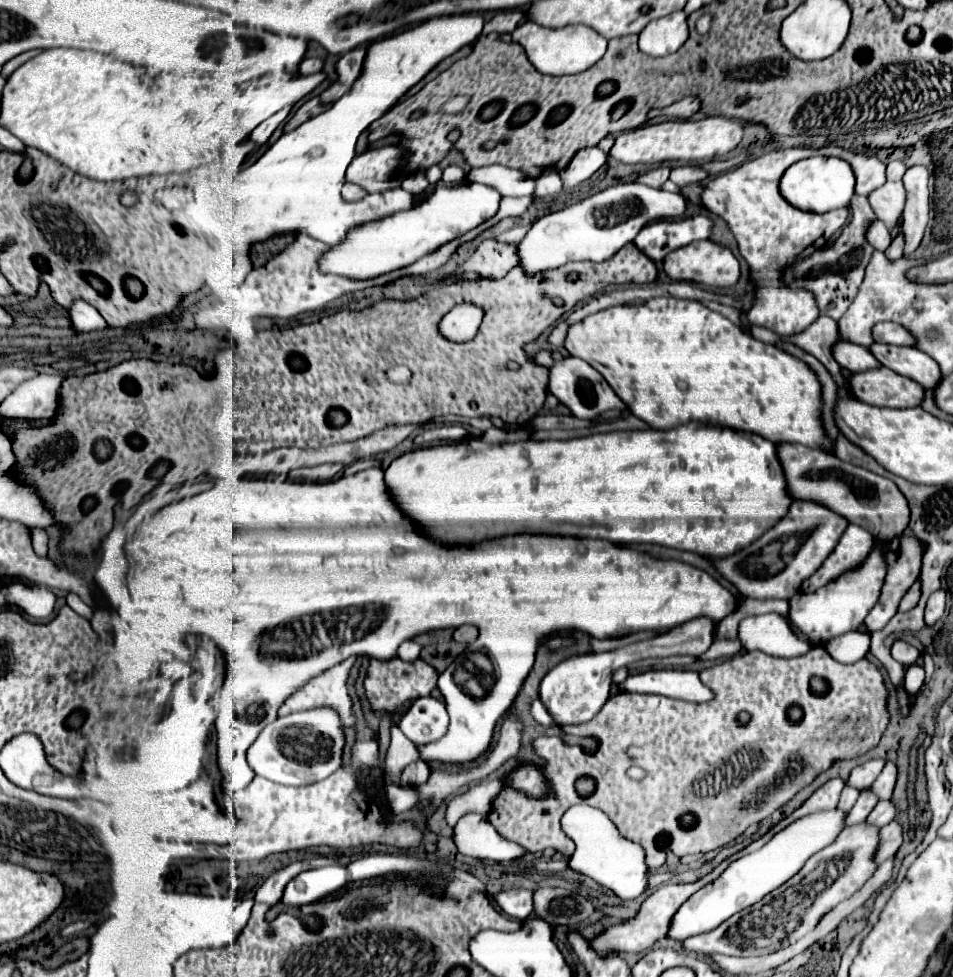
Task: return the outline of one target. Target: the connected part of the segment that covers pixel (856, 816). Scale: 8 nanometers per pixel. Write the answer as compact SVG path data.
M862 789L856 805L848 813L848 825L856 825L856 821L864 821L870 815L870 811L876 807L876 803L878 803L878 795L872 789Z

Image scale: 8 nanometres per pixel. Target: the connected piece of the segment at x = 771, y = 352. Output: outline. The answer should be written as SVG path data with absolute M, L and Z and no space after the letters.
M656 297L642 305L610 307L584 319L568 329L564 341L566 351L596 367L630 411L652 429L672 429L688 421L702 421L736 431L760 433L772 443L800 443L810 449L834 453L834 441L822 425L822 385L816 373L798 357L754 339L748 331L702 303Z

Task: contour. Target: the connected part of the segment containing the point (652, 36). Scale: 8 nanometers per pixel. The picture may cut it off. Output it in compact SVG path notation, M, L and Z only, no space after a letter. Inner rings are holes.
M676 11L672 15L650 21L640 31L640 51L650 57L664 57L676 53L688 39L686 13Z

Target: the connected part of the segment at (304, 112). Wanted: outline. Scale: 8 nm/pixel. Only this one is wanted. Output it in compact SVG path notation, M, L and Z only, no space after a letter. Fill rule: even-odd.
M318 97L306 101L306 103L304 103L296 113L294 113L294 117L284 125L284 131L292 131L292 129L296 129L296 127L302 125L304 121L308 121L308 119L312 119L312 117L324 113L326 109L328 109L328 105L324 105Z

